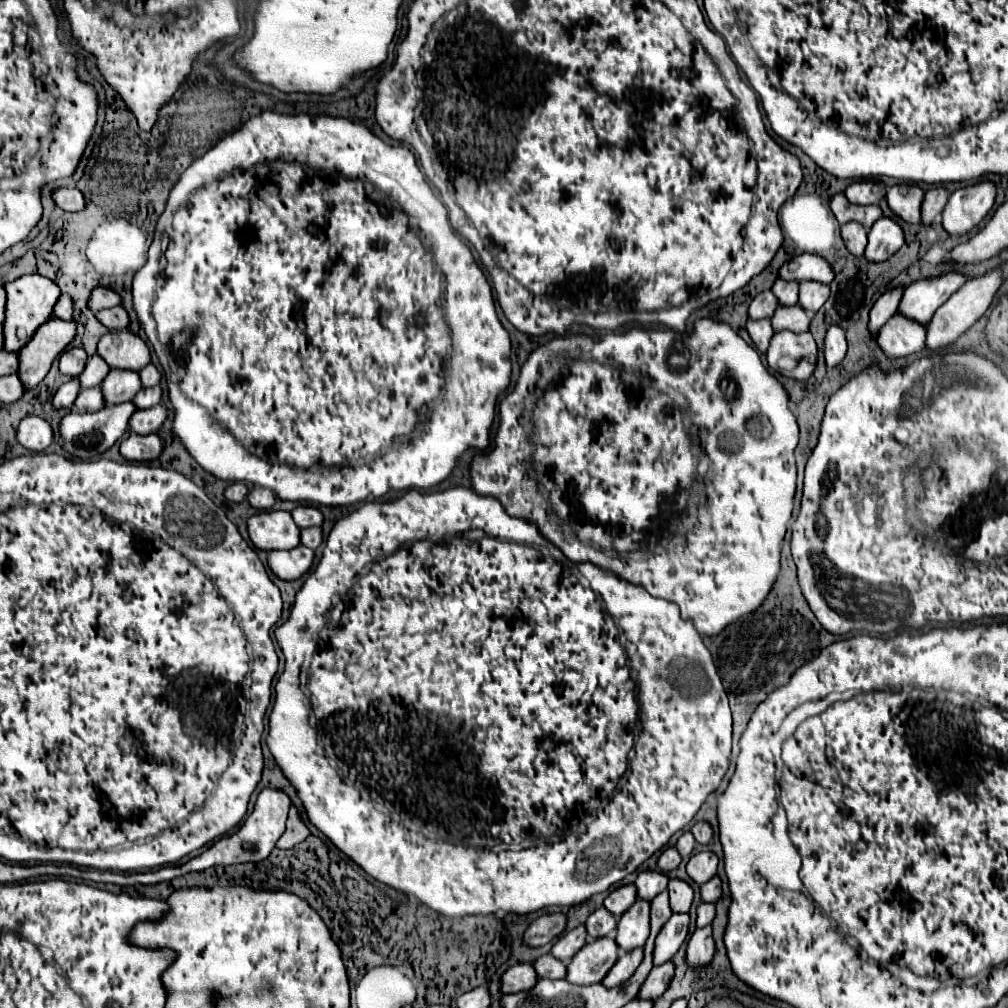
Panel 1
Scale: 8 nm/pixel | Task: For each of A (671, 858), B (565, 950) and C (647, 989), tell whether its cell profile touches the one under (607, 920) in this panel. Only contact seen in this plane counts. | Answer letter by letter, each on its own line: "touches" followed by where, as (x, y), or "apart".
A: apart
B: touches (585, 931)
C: apart

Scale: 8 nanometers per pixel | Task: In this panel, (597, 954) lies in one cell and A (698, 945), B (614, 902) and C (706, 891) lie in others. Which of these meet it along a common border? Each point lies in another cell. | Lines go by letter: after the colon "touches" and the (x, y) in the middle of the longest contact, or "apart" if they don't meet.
A: apart
B: apart
C: apart

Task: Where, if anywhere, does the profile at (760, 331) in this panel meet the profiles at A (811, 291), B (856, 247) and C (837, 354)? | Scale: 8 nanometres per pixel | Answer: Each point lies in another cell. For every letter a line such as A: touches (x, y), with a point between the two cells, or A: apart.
A: apart
B: apart
C: apart

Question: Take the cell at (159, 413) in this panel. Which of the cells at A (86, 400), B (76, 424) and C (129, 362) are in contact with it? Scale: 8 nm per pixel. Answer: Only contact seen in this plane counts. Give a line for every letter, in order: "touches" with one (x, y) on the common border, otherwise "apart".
A: apart
B: touches (129, 419)
C: apart

